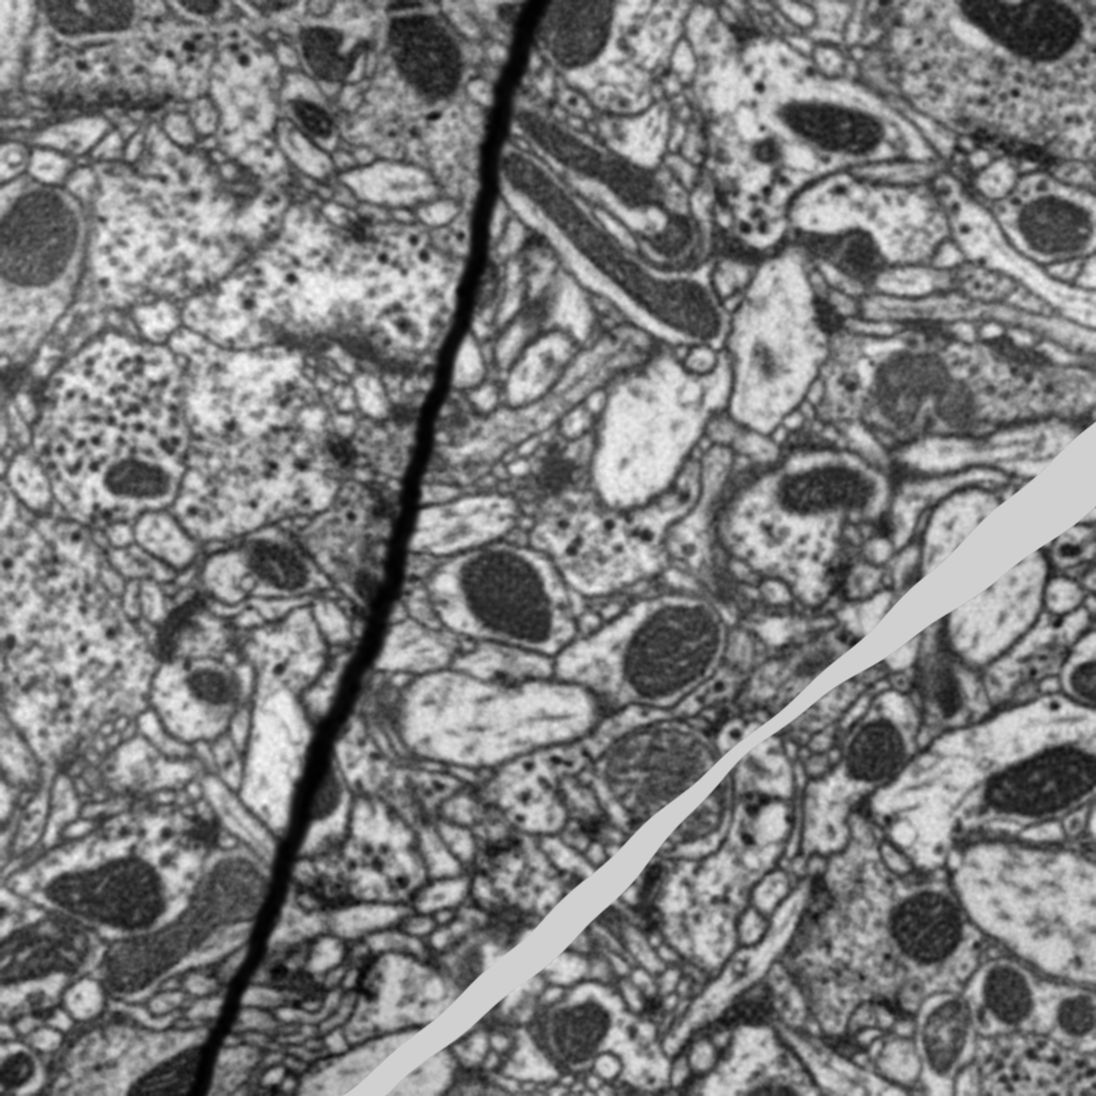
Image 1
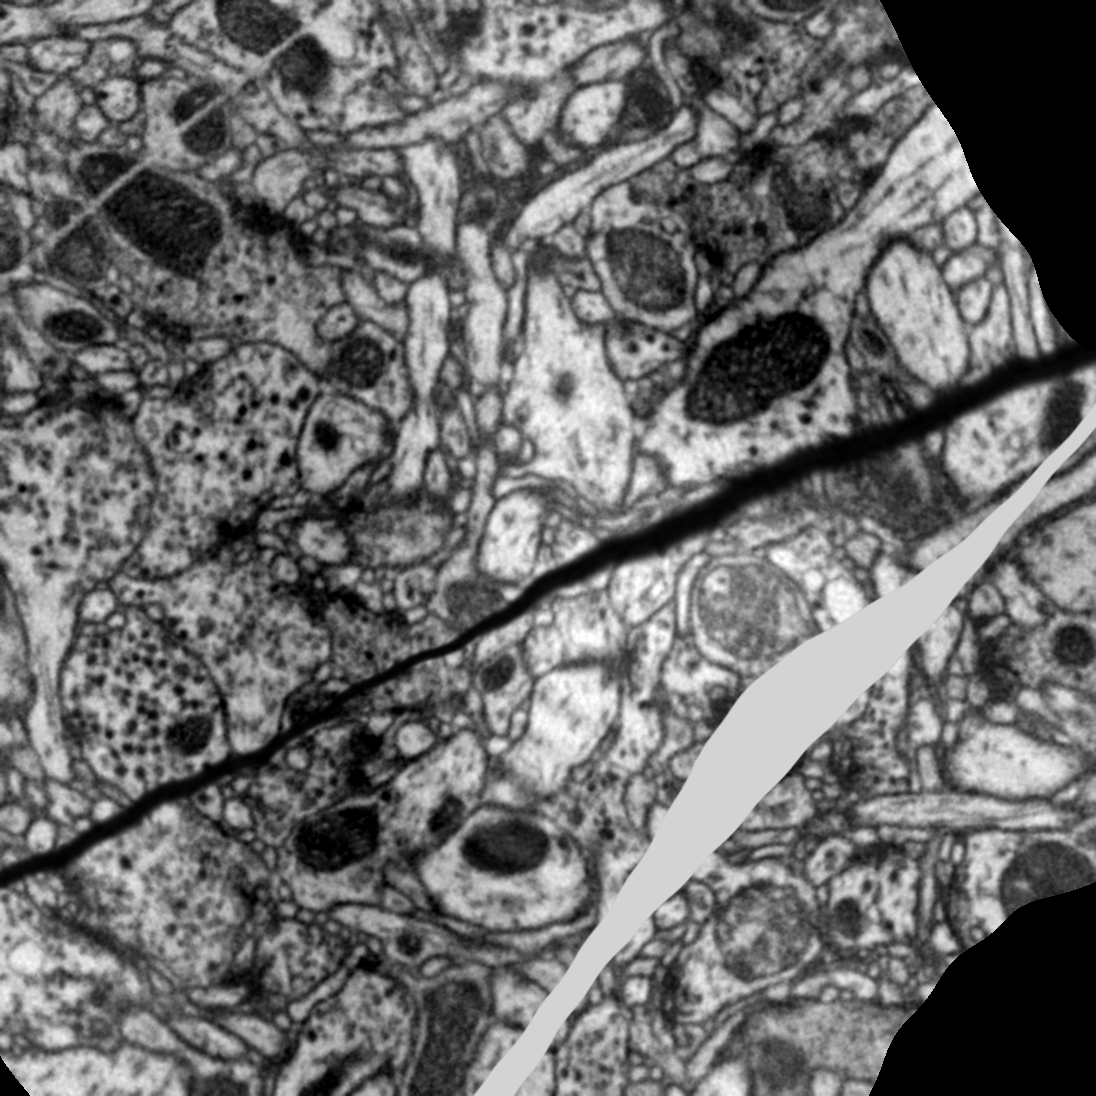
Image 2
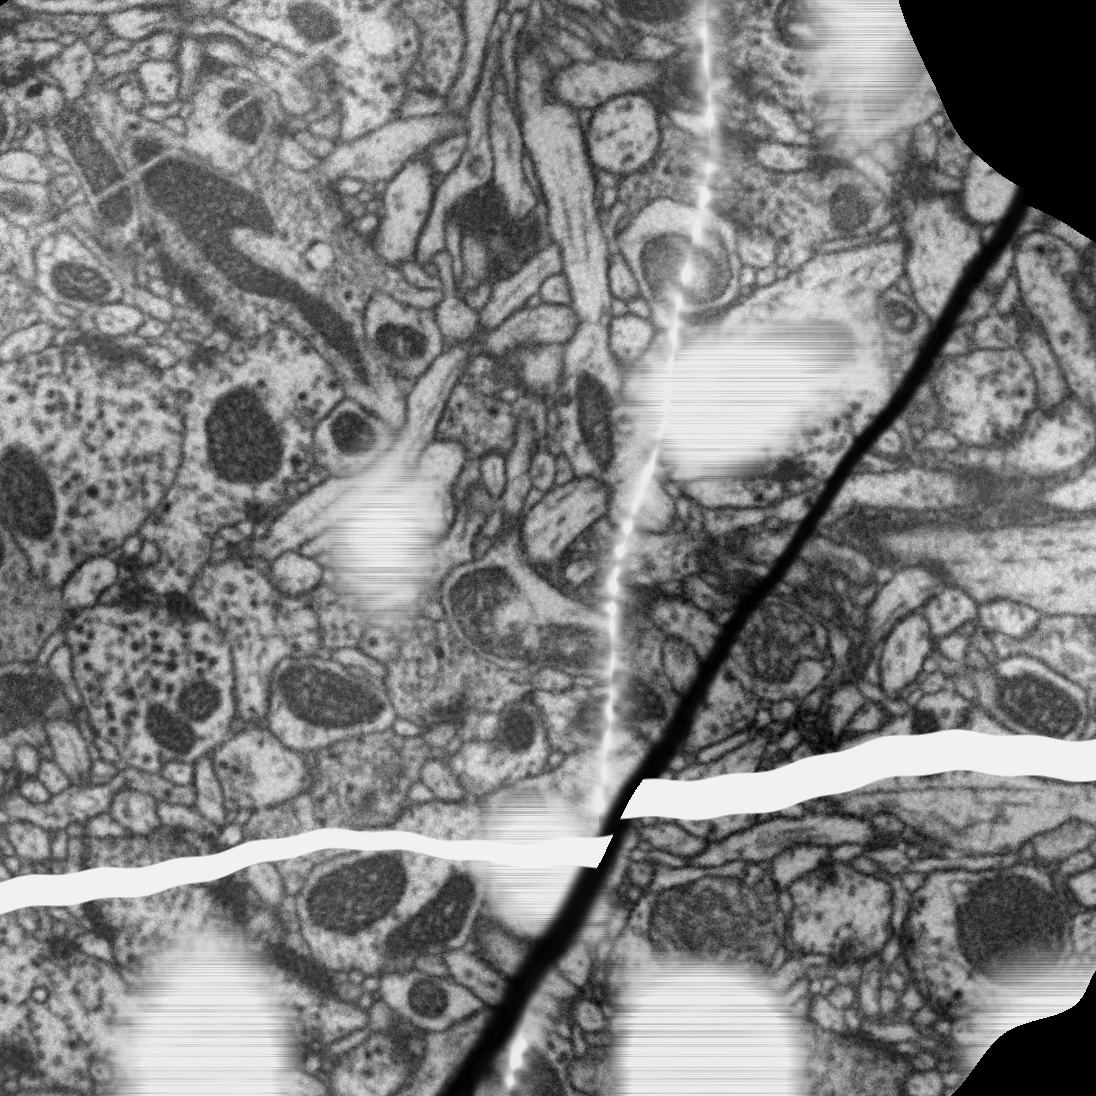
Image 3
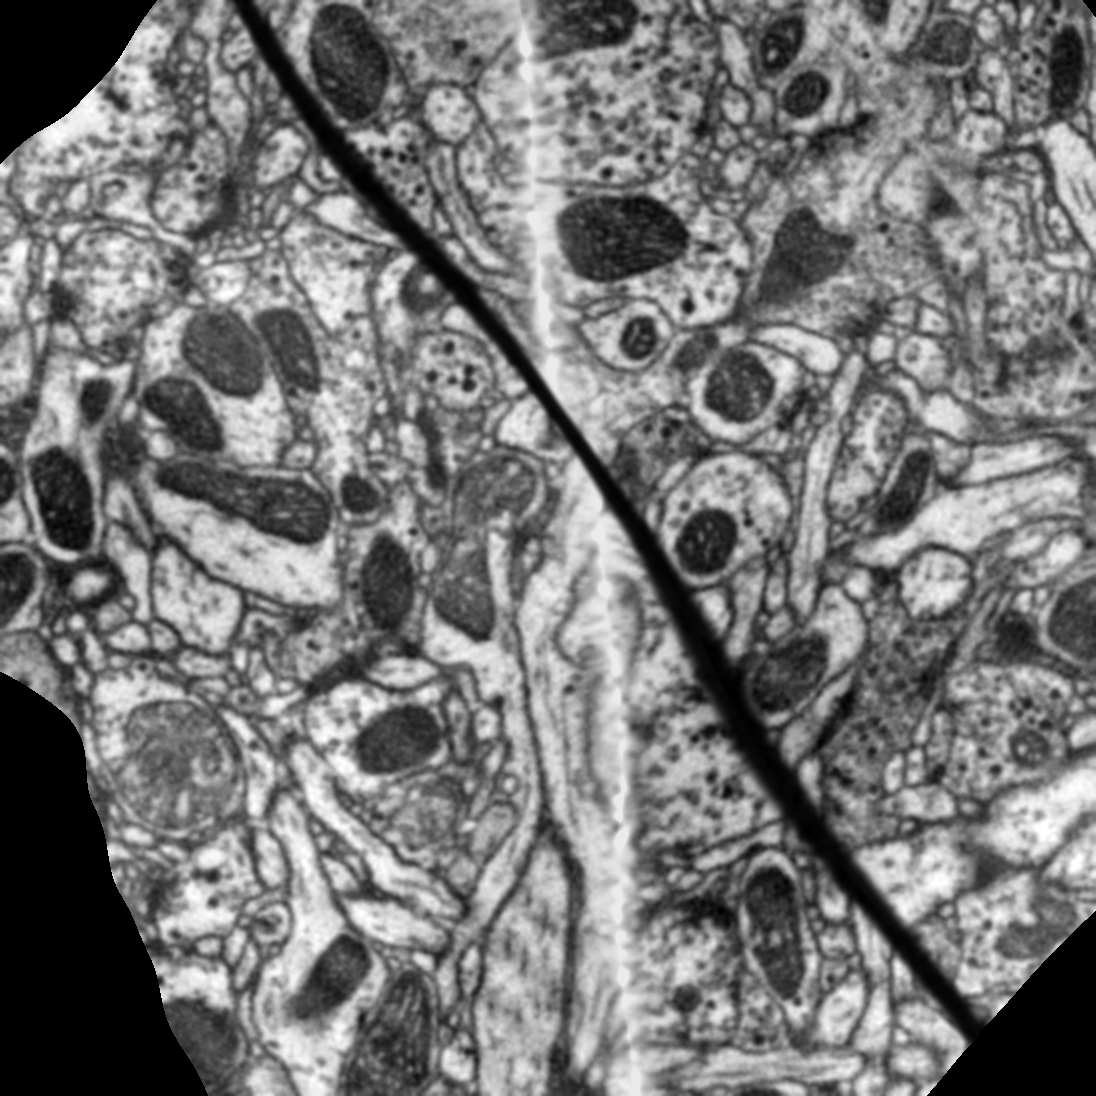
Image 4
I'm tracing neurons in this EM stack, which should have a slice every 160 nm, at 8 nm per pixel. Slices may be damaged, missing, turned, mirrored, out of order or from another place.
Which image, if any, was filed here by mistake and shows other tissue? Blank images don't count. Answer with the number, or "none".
none

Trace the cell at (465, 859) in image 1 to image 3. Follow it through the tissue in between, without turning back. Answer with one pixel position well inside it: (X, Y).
(703, 931)

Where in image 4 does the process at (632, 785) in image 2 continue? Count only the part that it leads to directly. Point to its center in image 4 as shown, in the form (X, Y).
(192, 663)

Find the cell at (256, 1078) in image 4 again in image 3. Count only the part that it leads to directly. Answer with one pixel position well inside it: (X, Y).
(1062, 841)

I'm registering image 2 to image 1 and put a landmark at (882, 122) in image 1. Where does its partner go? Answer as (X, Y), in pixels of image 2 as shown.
(605, 0)

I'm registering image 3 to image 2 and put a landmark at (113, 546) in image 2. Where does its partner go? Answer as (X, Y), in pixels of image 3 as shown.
(120, 504)

